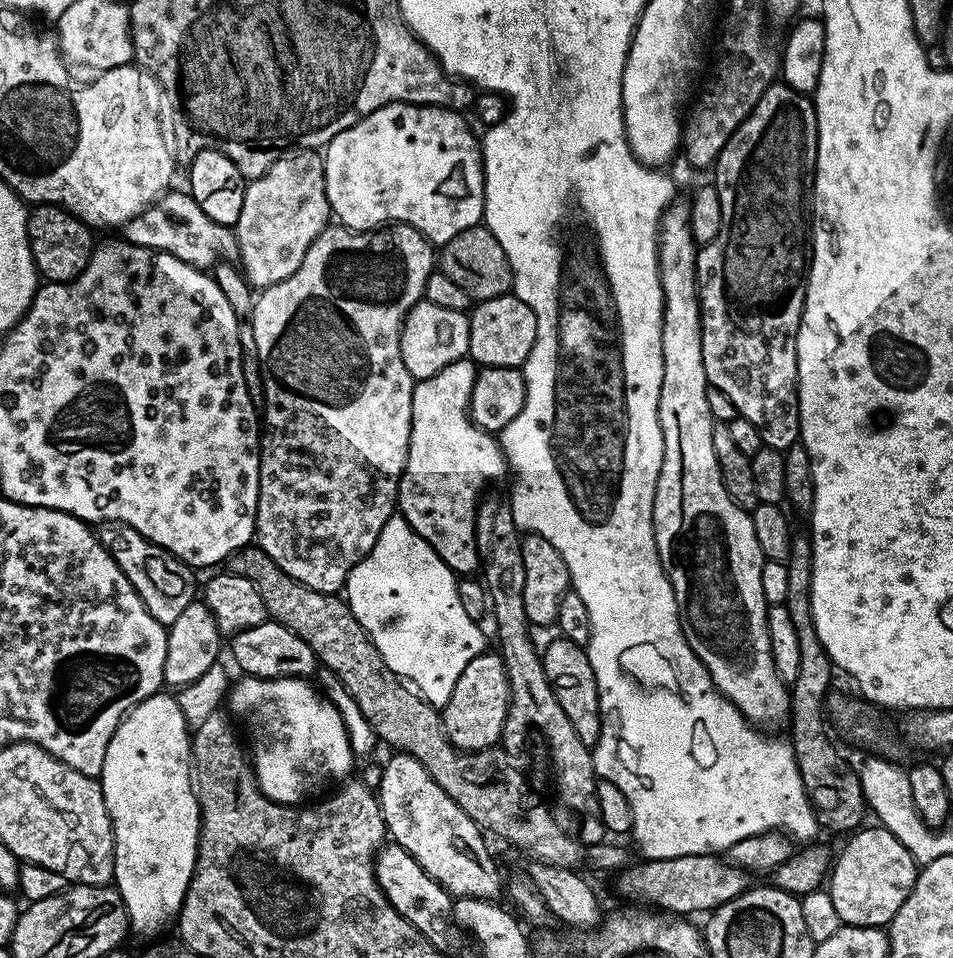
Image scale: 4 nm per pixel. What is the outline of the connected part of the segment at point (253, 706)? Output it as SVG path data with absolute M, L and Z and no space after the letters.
M241 675L239 679L237 684L235 681L231 685L226 696L226 704L232 707L233 717L248 716L248 728L252 731L250 756L254 761L256 781L260 783L264 795L269 796L275 804L296 806L301 801L308 802L319 797L325 791L323 788L327 784L332 784L335 780L347 781L353 775L354 755L350 738L346 734L346 726L342 726L342 714L338 714L338 710L328 697L311 679L287 676L267 680L245 675Z

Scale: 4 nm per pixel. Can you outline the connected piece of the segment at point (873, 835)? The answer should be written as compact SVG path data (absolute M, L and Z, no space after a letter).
M879 826L868 827L861 827L855 834L849 835L847 837L848 845L841 850L837 860L835 857L830 868L830 884L832 880L830 891L841 925L853 924L859 928L883 929L892 923L894 914L898 914L898 910L902 910L902 902L906 902L916 881L918 865L916 859L910 854L910 850L906 850L906 846L902 846L902 842L898 842L898 838L894 838L894 834L890 834Z

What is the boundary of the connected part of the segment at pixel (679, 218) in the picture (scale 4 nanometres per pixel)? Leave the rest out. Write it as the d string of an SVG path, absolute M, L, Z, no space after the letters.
M682 198L669 204L660 218L660 234L658 237L658 262L660 263L660 285L664 295L664 317L662 318L662 394L658 398L658 418L662 426L662 442L664 443L664 453L662 454L662 470L658 474L656 483L656 493L654 494L654 506L652 507L652 529L656 539L656 549L660 555L660 561L664 567L664 573L668 576L668 581L672 584L676 605L680 611L680 624L684 627L684 637L698 654L702 666L710 674L714 686L728 701L736 707L741 714L748 719L749 724L759 726L761 729L776 728L780 723L787 721L790 716L790 688L782 682L778 670L774 666L774 654L770 650L770 630L768 629L768 609L770 605L762 594L762 566L764 565L764 555L758 546L758 538L754 535L754 522L751 515L739 508L726 494L726 486L722 482L722 474L718 466L718 458L714 454L714 434L712 433L713 418L710 414L710 402L706 398L706 390L709 382L706 378L706 370L702 366L702 332L700 331L700 297L696 291L696 253L698 245L690 234L690 210L688 200Z

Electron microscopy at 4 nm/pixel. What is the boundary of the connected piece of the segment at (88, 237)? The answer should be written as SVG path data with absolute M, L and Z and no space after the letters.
M37 204L28 213L28 245L32 260L37 273L53 284L67 284L70 280L78 279L82 270L86 270L94 247L92 236L93 229L57 204Z

